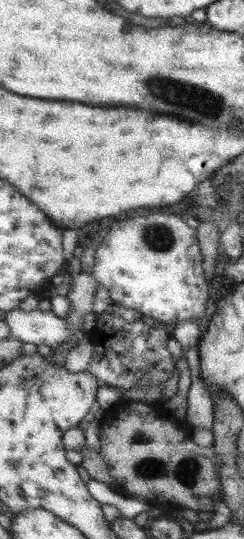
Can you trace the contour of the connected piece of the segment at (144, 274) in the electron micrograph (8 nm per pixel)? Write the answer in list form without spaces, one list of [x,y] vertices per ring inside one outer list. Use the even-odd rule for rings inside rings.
[[[152,213],[142,219],[116,223],[97,246],[91,274],[107,289],[112,303],[135,309],[166,325],[198,320],[206,315],[210,284],[204,273],[204,256],[197,229],[169,213]]]

